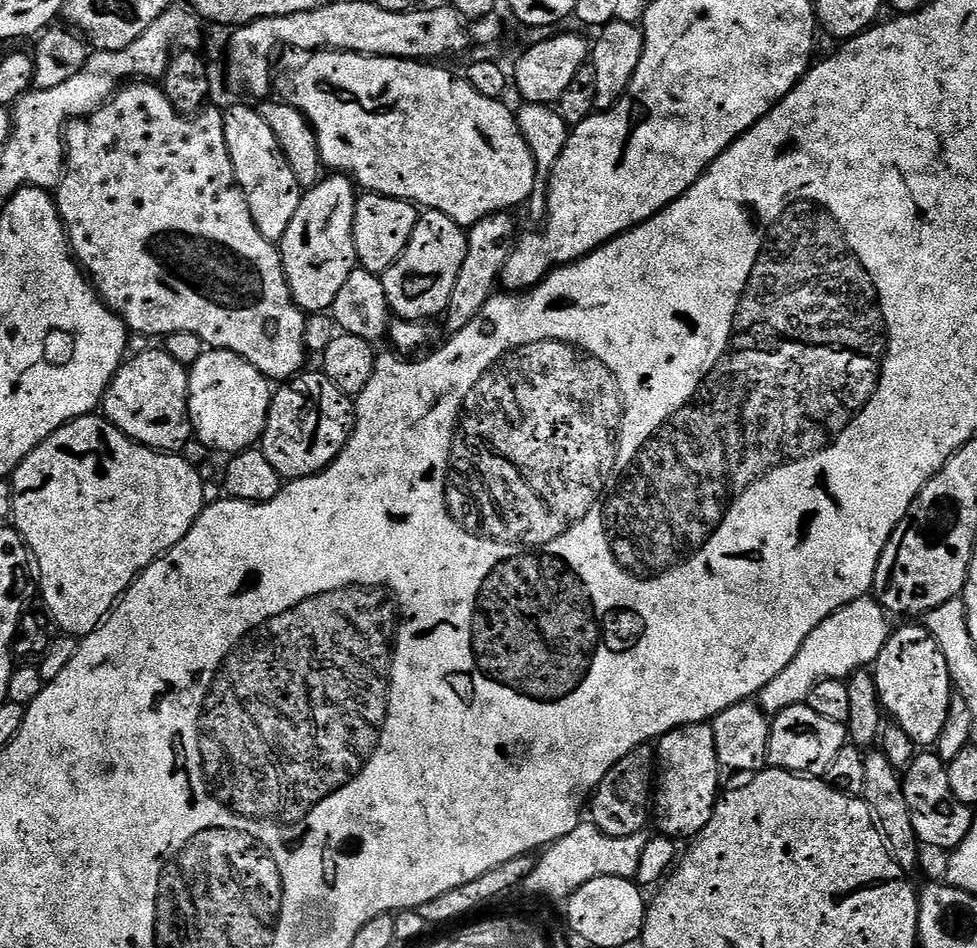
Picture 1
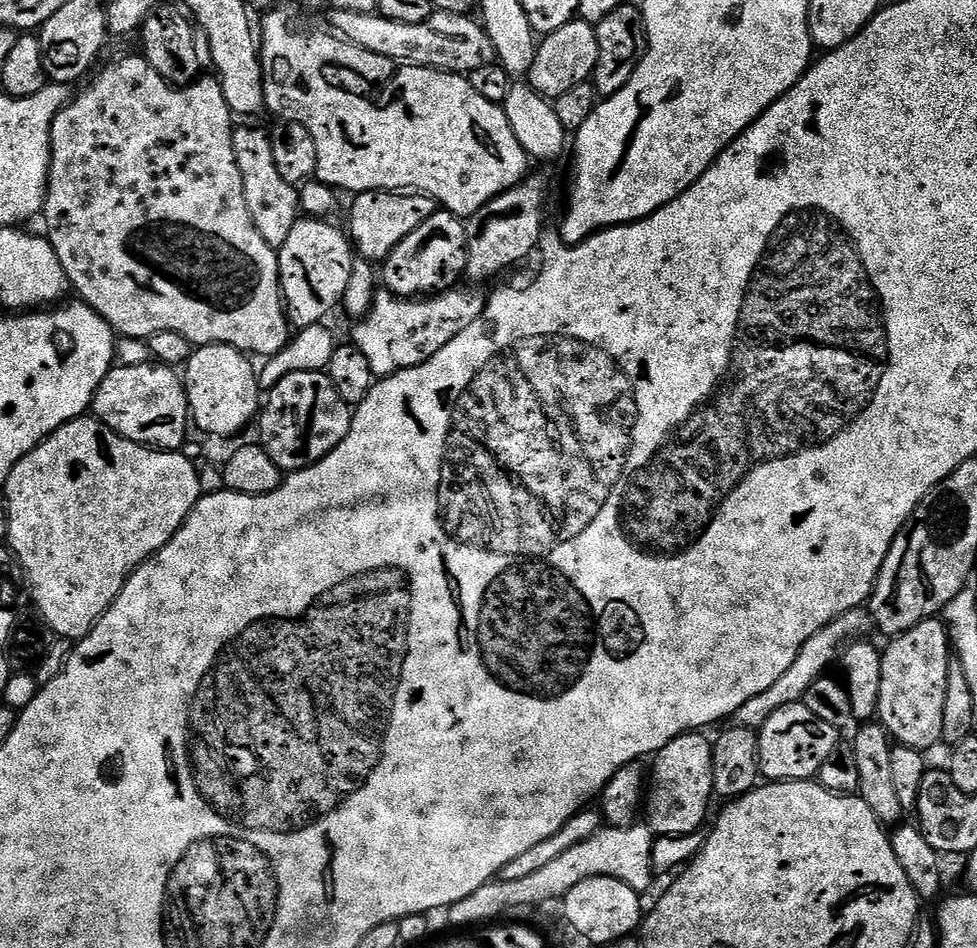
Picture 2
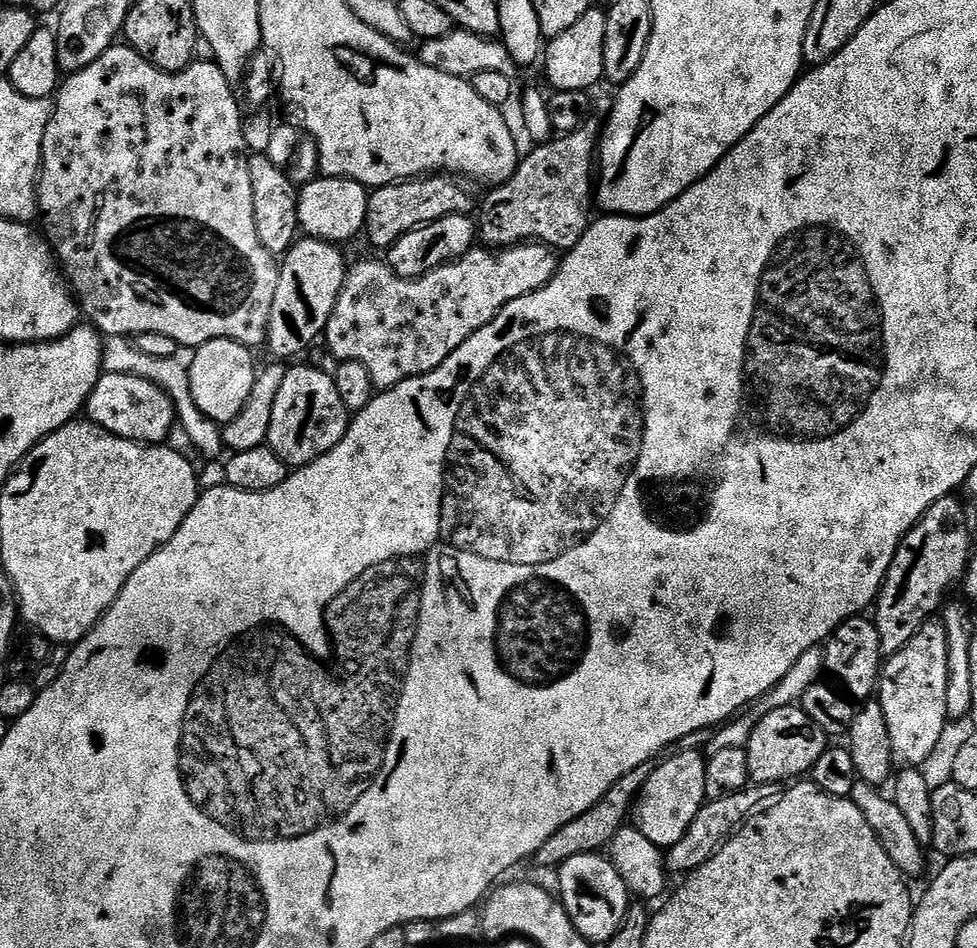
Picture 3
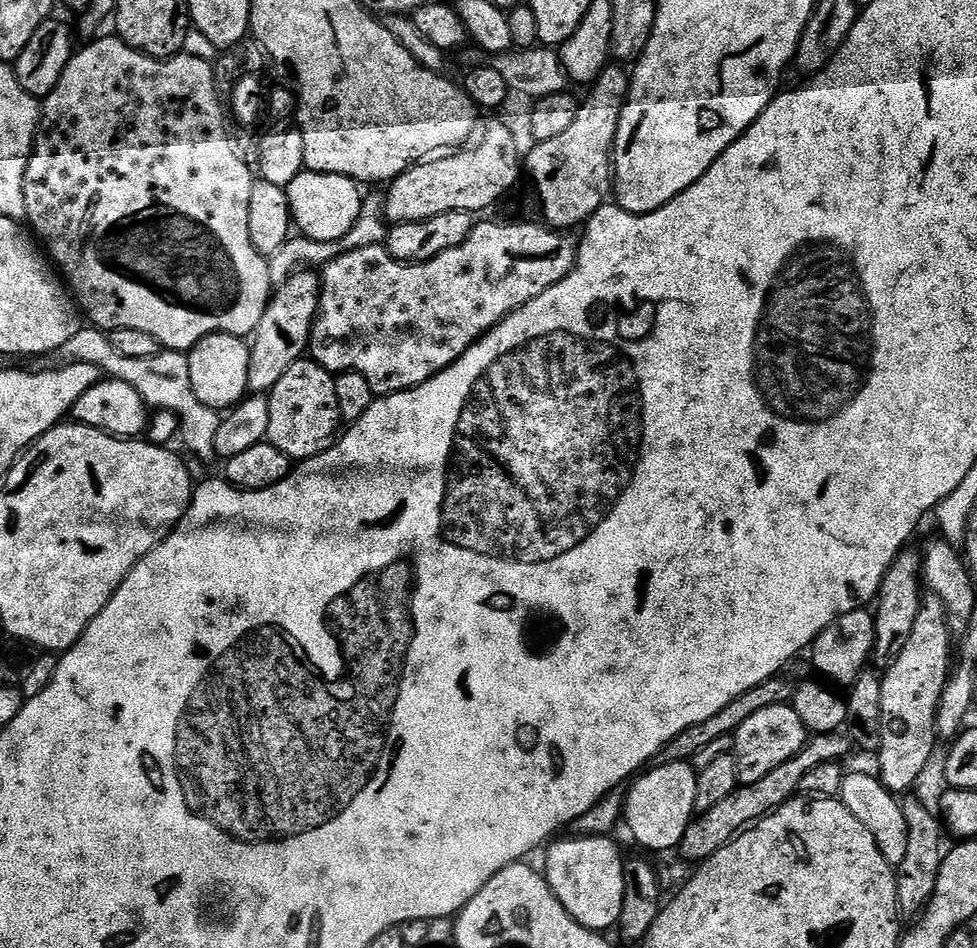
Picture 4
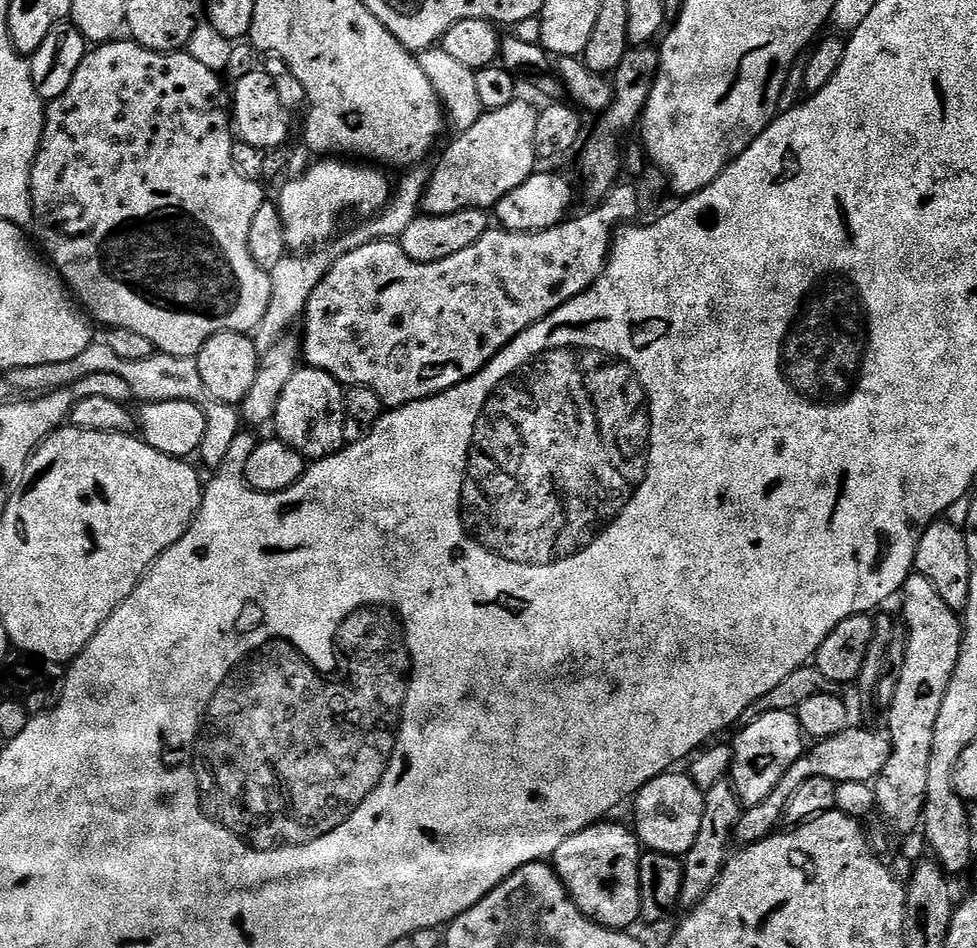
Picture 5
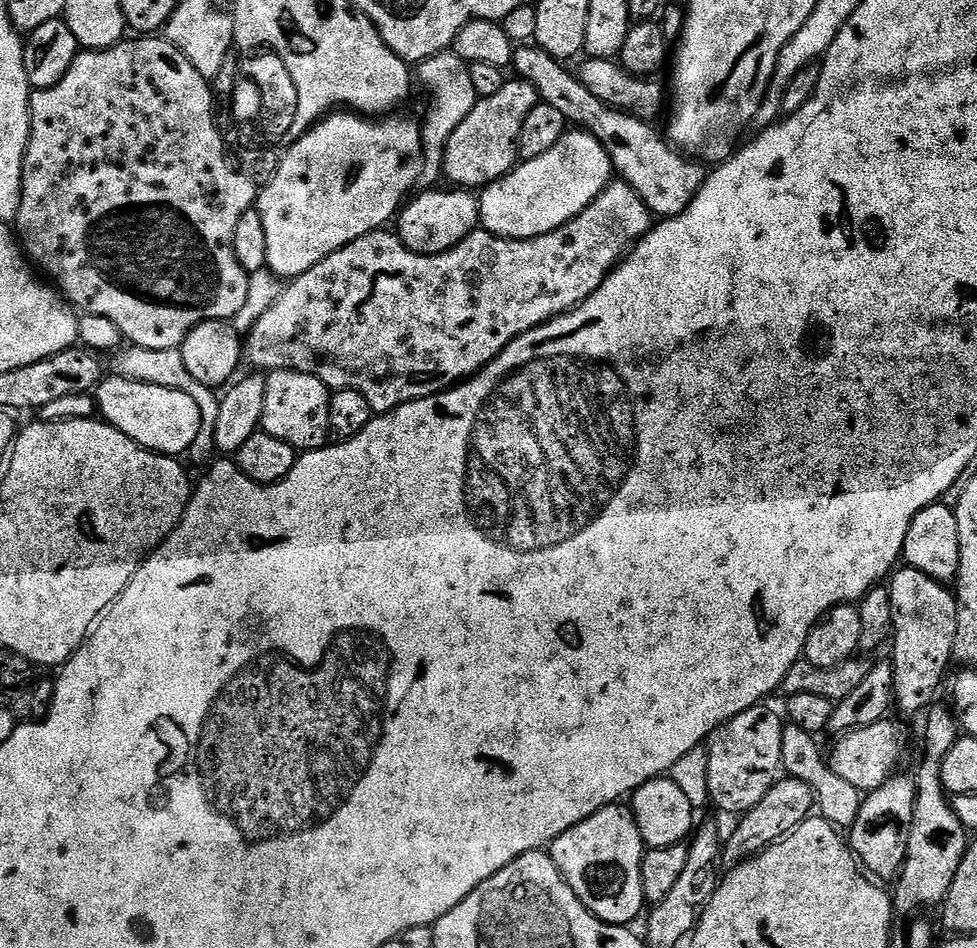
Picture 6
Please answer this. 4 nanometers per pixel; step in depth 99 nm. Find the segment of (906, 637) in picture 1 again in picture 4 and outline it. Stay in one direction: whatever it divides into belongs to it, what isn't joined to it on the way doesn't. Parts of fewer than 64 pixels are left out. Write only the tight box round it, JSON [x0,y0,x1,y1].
[878,595,954,794]

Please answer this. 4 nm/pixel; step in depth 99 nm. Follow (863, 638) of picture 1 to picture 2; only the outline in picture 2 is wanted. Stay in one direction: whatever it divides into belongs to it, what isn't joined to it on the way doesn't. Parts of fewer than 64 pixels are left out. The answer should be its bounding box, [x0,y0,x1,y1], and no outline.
[735,610,870,730]

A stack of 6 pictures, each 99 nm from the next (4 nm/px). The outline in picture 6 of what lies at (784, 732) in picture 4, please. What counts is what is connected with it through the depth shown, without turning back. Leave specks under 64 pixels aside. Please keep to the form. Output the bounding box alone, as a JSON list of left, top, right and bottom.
[706,706,785,812]

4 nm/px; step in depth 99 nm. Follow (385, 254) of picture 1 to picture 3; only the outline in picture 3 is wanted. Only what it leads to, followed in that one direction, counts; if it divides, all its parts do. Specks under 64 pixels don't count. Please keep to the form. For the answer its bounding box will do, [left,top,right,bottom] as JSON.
[364,174,472,250]

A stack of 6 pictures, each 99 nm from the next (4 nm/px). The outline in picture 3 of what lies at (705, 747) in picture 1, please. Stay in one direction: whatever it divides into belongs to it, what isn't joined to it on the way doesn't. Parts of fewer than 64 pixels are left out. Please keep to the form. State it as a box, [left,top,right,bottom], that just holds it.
[634,751,706,850]

